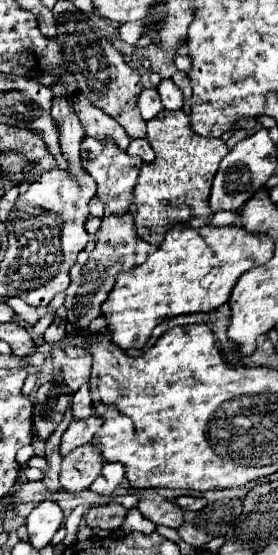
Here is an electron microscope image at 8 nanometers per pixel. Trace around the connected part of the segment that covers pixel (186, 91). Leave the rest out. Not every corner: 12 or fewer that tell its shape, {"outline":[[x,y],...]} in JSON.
{"outline":[[177,71],[171,77],[185,95],[185,103],[191,99],[191,83],[187,73]]}

